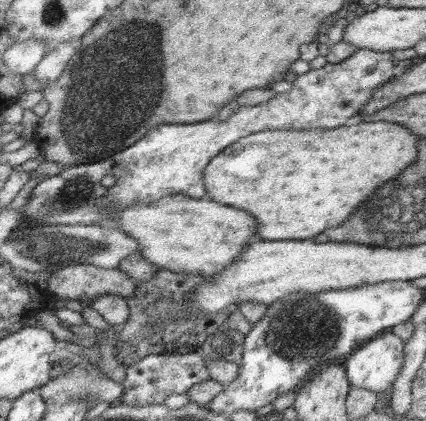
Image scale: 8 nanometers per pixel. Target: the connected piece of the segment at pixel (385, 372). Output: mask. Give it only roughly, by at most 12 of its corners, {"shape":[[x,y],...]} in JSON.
{"shape":[[389,330],[344,360],[354,388],[391,390],[404,343]]}

